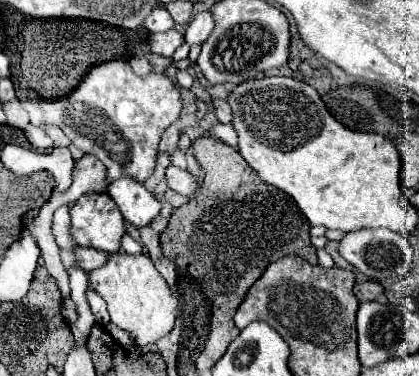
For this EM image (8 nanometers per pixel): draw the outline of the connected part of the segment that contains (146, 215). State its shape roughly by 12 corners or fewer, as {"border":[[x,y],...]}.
{"border":[[115,181],[109,195],[137,229],[151,225],[161,203],[143,185]]}

